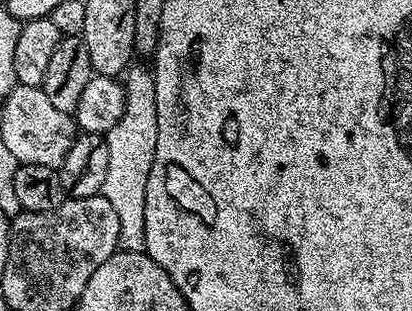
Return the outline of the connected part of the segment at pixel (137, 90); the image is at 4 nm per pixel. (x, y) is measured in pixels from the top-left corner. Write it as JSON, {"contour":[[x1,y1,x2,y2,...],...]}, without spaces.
{"contour":[[131,66,124,75,126,101,124,117,112,125,105,135,108,145,108,174,100,192,108,197,120,217,120,247,123,251,141,251,144,241,144,205,148,193,148,177,152,173,152,161,156,157,156,85,149,66]]}

